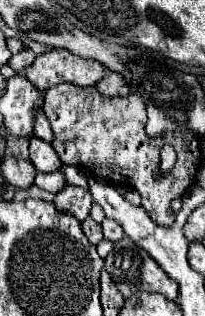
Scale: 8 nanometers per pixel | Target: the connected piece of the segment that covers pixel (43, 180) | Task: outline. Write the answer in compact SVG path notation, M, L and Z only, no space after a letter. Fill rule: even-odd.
M56 171L56 173L38 173L34 183L38 187L46 189L46 191L52 191L52 193L58 193L58 191L62 191L66 187L64 173L60 173L60 171Z

